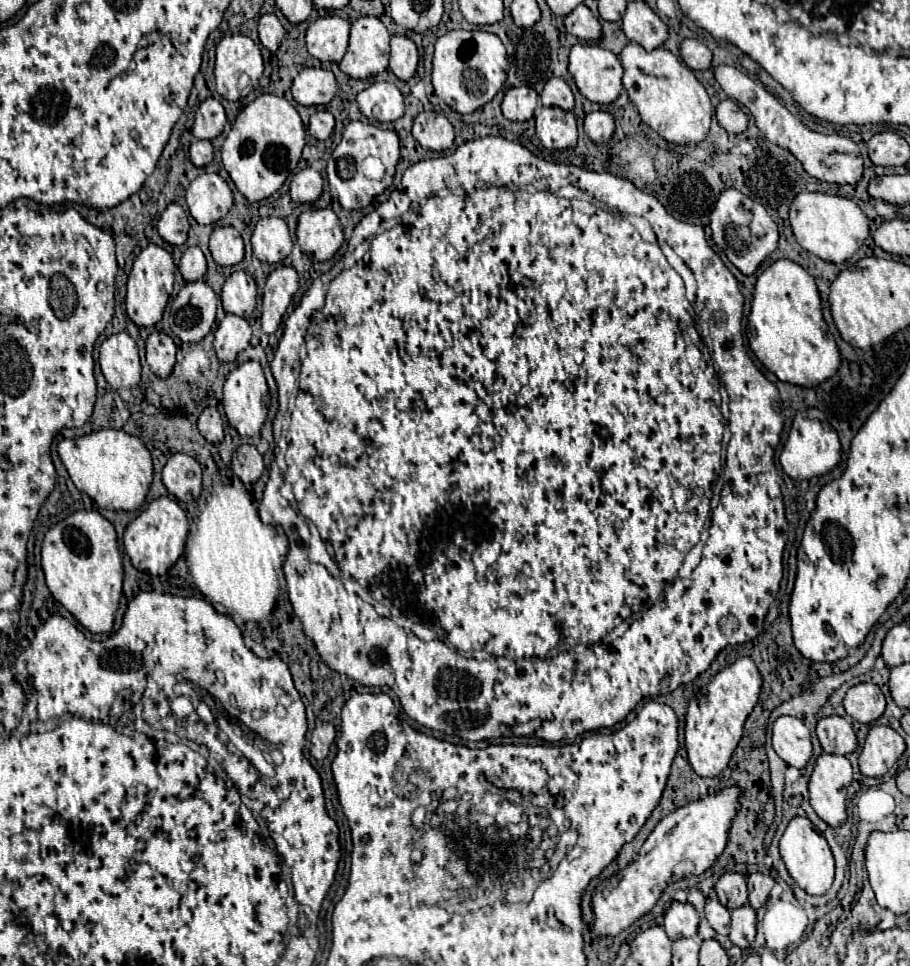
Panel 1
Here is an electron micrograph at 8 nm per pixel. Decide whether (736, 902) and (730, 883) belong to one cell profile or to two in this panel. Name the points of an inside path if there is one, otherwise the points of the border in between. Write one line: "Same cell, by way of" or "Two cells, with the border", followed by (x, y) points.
Same cell, by way of (729, 893)

